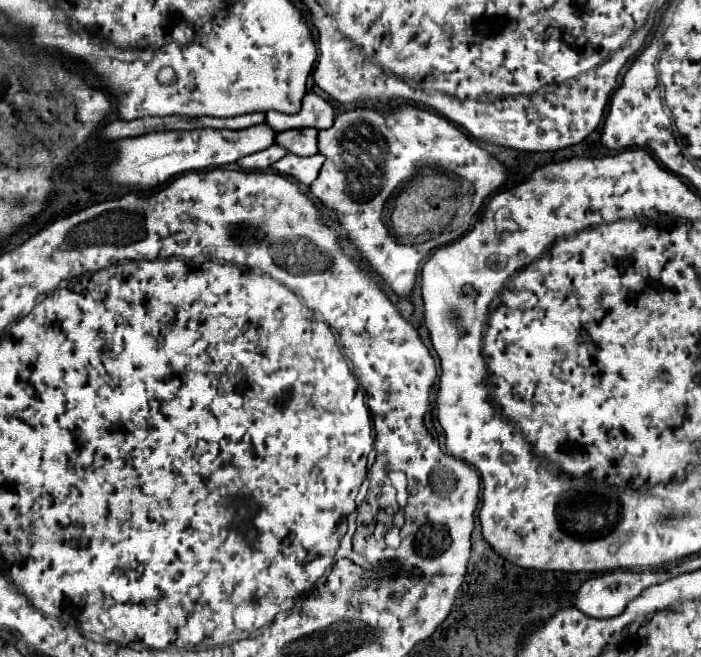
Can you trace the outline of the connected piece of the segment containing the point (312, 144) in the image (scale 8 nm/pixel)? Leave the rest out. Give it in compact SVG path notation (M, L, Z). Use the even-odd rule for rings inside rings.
M301 128L301 130L287 130L277 134L277 144L297 156L313 156L319 152L317 148L317 130Z

